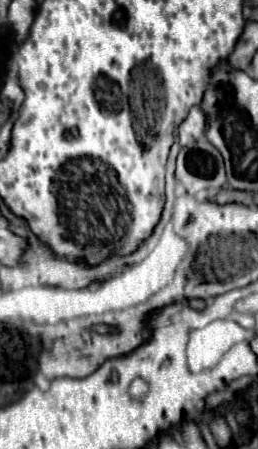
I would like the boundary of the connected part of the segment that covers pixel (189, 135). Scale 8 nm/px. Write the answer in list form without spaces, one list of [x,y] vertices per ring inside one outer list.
[[[191,107],[189,115],[185,117],[185,121],[177,129],[179,143],[181,145],[195,143],[199,137],[203,137],[203,133],[205,133],[205,115],[201,115],[199,107]]]

